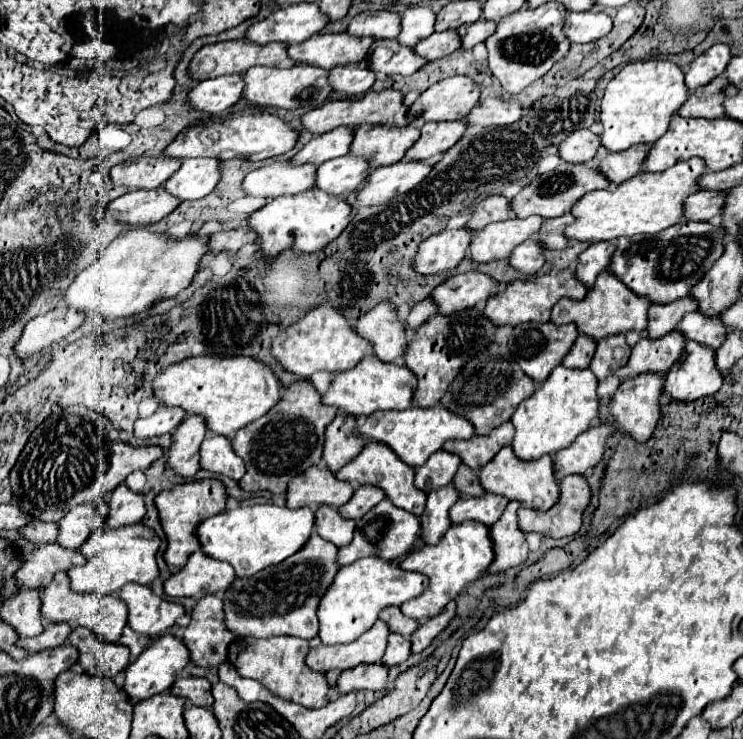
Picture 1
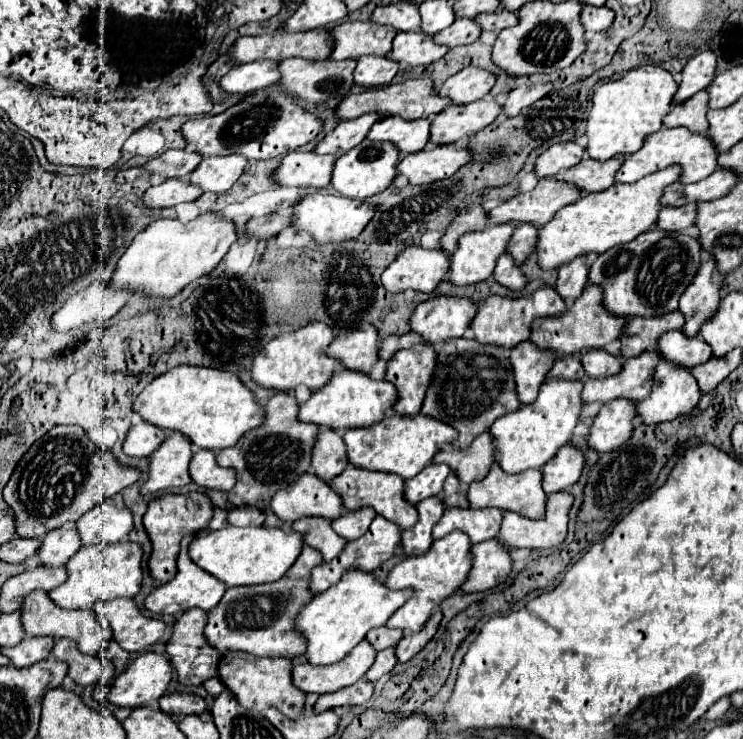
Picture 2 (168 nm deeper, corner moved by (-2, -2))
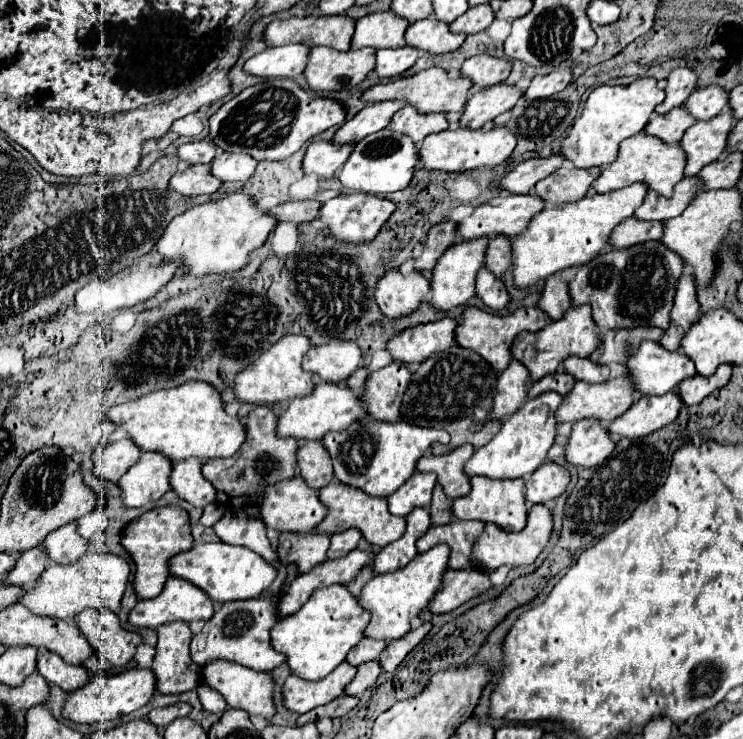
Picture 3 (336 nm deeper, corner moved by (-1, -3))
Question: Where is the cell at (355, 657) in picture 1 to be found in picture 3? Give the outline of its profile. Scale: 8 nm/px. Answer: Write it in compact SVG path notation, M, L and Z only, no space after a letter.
M347 662L339 664L327 680L319 682L307 682L301 680L299 676L287 676L281 688L283 696L283 706L295 714L305 714L317 706L323 706L335 698L339 698L345 690L345 686L353 680L355 668L349 666Z

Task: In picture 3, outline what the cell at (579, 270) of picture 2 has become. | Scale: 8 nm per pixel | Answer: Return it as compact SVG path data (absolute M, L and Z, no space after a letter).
M559 274L551 276L551 280L545 282L537 306L539 306L543 312L547 312L547 316L549 316L551 320L559 320L559 318L571 308L567 284L561 280Z

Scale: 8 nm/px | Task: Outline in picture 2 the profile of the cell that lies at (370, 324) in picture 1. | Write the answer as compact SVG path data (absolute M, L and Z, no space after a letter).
M364 323L354 333L340 333L328 347L328 355L340 359L348 369L370 373L378 361L380 335L372 323Z

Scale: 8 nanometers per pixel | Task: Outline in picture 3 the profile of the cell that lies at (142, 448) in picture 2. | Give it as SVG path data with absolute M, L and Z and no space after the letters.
M129 438L107 444L93 454L93 474L101 480L117 482L139 460L139 454L141 450Z

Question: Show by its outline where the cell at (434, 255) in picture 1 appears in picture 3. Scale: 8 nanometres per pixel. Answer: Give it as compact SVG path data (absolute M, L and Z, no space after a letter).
M389 270L389 272L377 282L375 302L377 302L379 310L381 310L387 318L403 318L403 316L409 316L411 312L415 312L415 308L419 308L421 300L427 298L427 294L429 294L429 280L427 280L421 272L411 272L409 276L403 276L399 270Z

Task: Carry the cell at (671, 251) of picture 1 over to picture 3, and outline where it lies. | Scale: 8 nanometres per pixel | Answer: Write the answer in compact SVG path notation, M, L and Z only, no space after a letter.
M645 242L627 250L611 250L595 256L591 262L579 268L569 282L571 306L591 304L593 320L601 332L617 328L657 326L665 330L669 326L669 312L673 308L673 296L677 280L683 272L683 262L661 242Z

